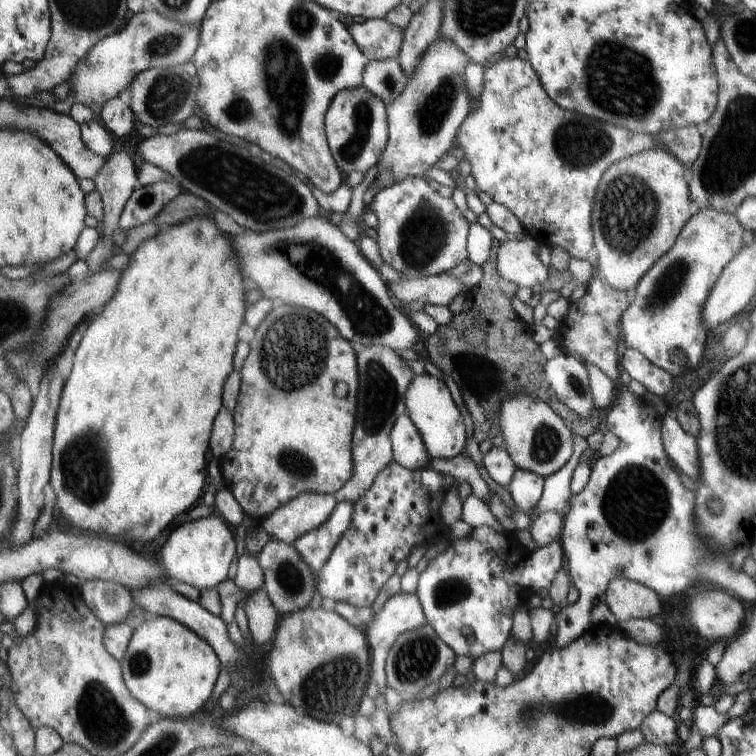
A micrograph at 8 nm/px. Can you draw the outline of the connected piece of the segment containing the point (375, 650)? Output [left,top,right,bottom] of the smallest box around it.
[362,592,426,695]

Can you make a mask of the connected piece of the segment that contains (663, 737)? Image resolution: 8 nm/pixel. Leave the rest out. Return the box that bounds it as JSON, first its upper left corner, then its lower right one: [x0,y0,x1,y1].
[639,710,677,746]

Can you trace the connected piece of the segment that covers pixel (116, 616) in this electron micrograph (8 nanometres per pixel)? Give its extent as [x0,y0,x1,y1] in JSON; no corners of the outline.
[78,580,135,624]

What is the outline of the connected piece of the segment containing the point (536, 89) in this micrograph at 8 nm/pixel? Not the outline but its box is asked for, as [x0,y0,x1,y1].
[456,57,657,261]

